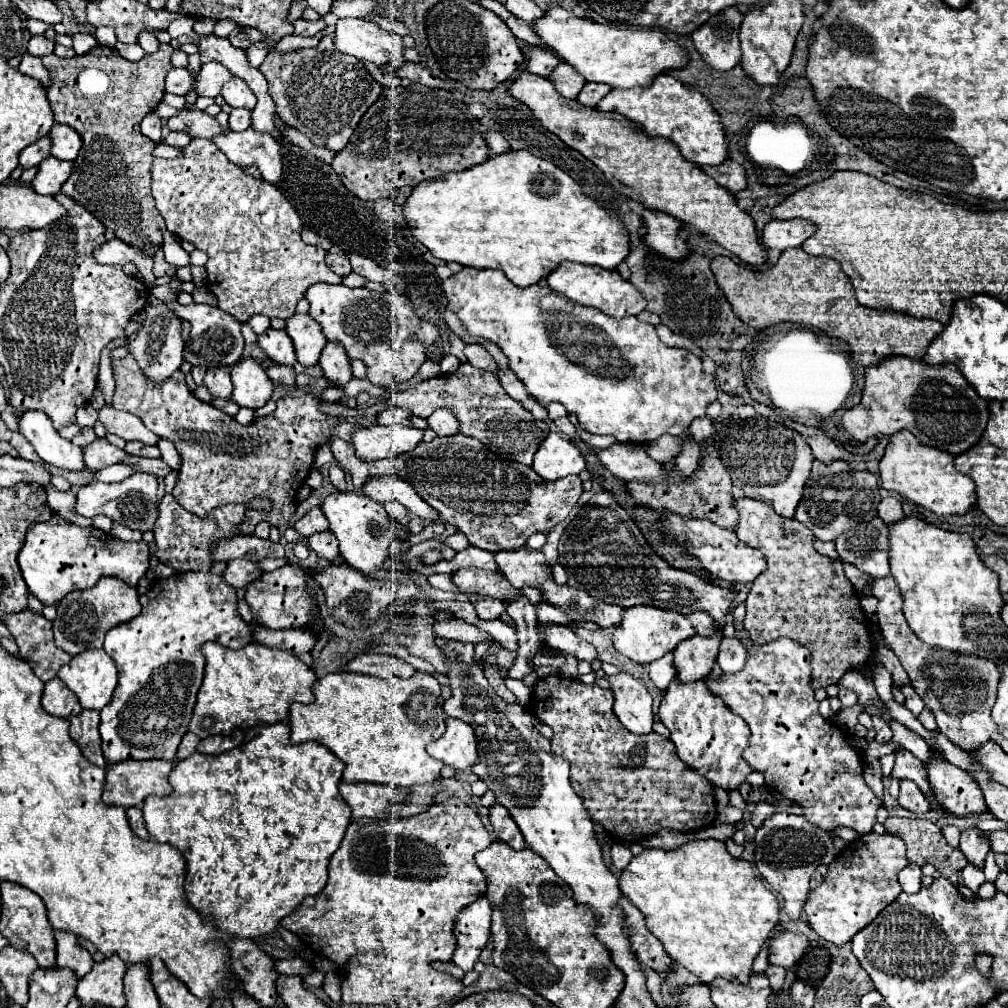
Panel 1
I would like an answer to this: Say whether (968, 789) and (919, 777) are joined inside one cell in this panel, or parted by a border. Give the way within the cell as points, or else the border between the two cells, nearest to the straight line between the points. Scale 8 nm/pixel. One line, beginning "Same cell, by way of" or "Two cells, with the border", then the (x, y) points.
Two cells, with the border (924, 762), (927, 779), (929, 780), (930, 790), (932, 796), (936, 799), (936, 802), (940, 805), (940, 810)

